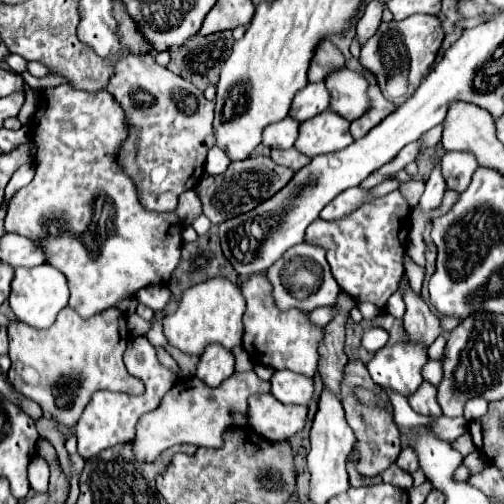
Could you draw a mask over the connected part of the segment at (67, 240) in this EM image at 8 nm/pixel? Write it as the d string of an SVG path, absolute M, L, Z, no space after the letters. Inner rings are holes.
M71 85L47 87L43 91L37 113L31 125L31 143L37 147L35 153L35 177L33 181L19 189L11 199L5 231L29 237L37 243L47 263L59 269L69 283L69 305L81 317L93 317L109 307L115 307L123 297L135 295L147 285L167 285L173 269L181 257L181 221L175 213L149 213L137 199L135 185L127 175L123 175L115 153L119 143L127 137L127 121L123 109L111 99L107 91L87 93L77 91ZM103 197L103 213L95 213L95 199Z

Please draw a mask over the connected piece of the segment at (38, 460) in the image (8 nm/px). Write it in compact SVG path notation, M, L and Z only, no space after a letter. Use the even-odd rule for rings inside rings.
M35 455L29 463L29 483L35 493L45 493L49 485L49 465L43 457Z

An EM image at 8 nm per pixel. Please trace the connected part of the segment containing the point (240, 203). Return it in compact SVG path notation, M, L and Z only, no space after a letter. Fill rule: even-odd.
M257 155L257 157L243 159L243 161L233 161L223 175L203 177L199 185L195 187L195 191L201 197L205 217L209 217L213 225L219 225L231 217L237 217L241 213L255 209L259 203L273 197L279 189L283 189L291 181L293 175L295 173L291 169L273 163L269 157Z

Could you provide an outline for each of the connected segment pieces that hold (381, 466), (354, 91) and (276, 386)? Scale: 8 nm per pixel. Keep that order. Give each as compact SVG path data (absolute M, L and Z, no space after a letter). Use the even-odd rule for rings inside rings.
M351 361L345 365L345 371L343 371L343 381L341 381L341 403L343 403L343 409L345 409L345 415L347 415L347 423L351 425L351 429L355 431L355 437L357 437L357 443L353 447L353 451L349 453L349 459L355 463L355 469L361 473L361 475L367 475L367 477L373 477L381 471L385 471L389 465L395 463L399 451L401 451L401 433L393 421L393 415L391 415L391 407L385 411L385 409L369 409L369 407L363 407L363 403L359 403L357 399L353 399L351 395L351 387L355 385L361 385L361 387L367 387L367 389L373 389L377 391L387 403L389 403L389 397L383 393L381 387L377 387L373 383L373 379L369 377L367 373L367 367L361 363L361 361Z
M343 67L333 71L325 79L325 85L331 95L329 109L333 113L351 121L363 115L363 111L367 111L367 105L369 105L367 79L361 73Z
M287 369L275 371L269 383L271 383L271 395L275 395L281 403L307 405L313 397L313 379Z

